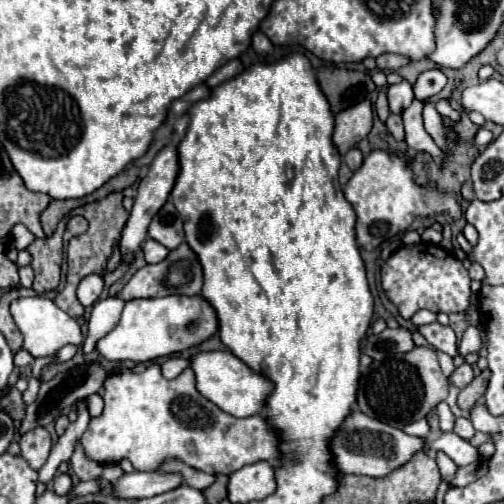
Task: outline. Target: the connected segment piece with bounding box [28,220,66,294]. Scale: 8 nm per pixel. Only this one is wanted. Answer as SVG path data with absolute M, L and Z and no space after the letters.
M64 220L58 224L56 232L50 238L36 240L28 246L32 254L32 268L34 268L34 284L32 288L38 294L56 290L60 284L60 264L62 264L62 234L64 234Z

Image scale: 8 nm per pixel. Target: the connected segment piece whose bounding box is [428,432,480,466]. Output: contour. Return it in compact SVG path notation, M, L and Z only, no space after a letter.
M454 432L442 434L438 440L428 442L428 446L432 446L434 450L446 452L456 462L456 466L468 466L470 462L476 462L480 458L478 450L470 442L466 442L460 436L456 436Z

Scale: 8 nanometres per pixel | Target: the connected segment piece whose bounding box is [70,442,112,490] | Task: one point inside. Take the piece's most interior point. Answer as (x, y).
(85, 468)

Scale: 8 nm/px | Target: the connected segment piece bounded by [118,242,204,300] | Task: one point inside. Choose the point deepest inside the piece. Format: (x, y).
(180, 272)

